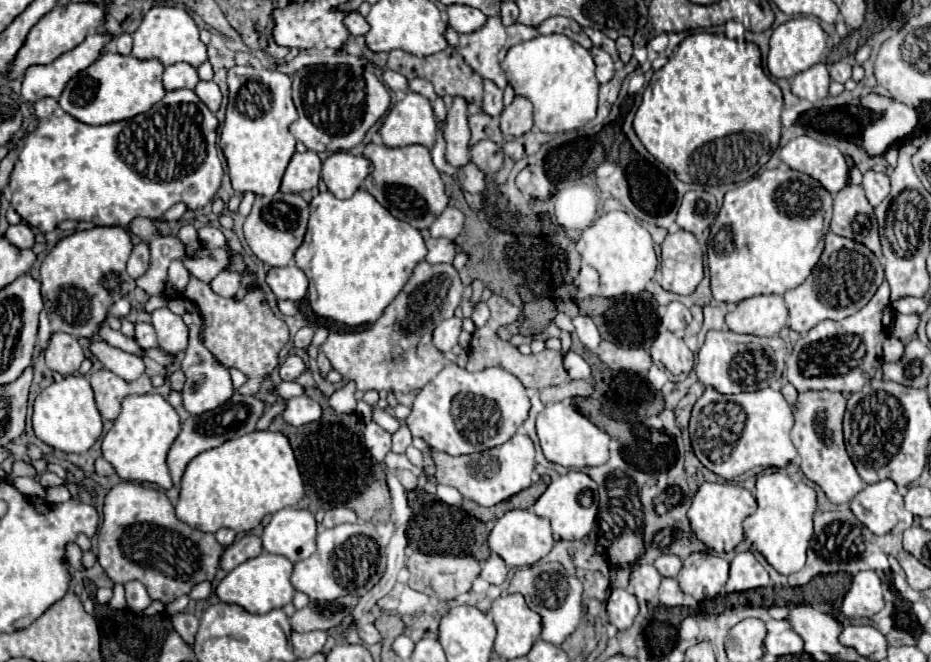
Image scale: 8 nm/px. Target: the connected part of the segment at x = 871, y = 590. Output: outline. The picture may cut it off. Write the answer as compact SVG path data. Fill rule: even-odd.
M872 570L854 574L840 612L846 618L872 618L876 612L884 608L880 584L880 578Z

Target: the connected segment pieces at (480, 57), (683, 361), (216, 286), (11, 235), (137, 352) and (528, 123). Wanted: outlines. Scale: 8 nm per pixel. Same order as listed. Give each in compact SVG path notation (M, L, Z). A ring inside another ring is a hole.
M494 16L494 18L488 18L488 22L480 30L476 30L472 34L460 34L458 52L464 58L464 62L482 78L492 80L492 78L496 78L496 74L500 70L504 82L500 82L496 86L500 90L504 90L508 82L504 76L504 70L500 68L500 62L508 48L510 48L510 44L508 44L506 28L502 26L500 18Z
M660 330L650 348L650 356L656 364L662 364L672 376L676 376L674 380L682 380L694 366L694 354L684 340L670 330Z
M222 270L212 282L210 288L220 294L220 296L234 296L242 286L242 276L238 272L230 272L230 270Z
M18 224L18 226L10 226L8 232L6 232L6 240L16 246L18 250L24 250L24 248L32 248L34 246L34 234L30 230L28 224Z
M106 324L98 330L98 336L100 336L104 342L108 342L110 346L114 346L114 348L120 348L120 350L124 350L124 352L128 352L128 354L134 354L134 356L144 358L144 350L136 344L136 340L126 338L122 332L116 332L116 330L112 330L112 328L106 326Z
M516 96L500 114L500 130L504 136L520 138L532 128L532 104L524 96Z

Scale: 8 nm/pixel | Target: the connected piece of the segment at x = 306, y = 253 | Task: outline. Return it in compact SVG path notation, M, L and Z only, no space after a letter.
M360 188L352 198L346 198L346 200L338 200L338 198L336 198L332 192L328 192L328 190L326 190L326 192L320 192L320 194L316 194L316 196L312 198L312 202L310 202L308 230L306 230L304 242L302 242L302 244L296 248L296 252L294 252L294 262L296 262L296 266L298 266L300 270L304 270L306 278L308 278L308 282L310 282L310 286L308 286L308 302L310 302L310 308L314 310L314 314L316 314L316 316L322 316L322 318L330 318L330 320L342 322L342 324L346 324L346 326L349 327L356 327L362 326L362 324L372 324L372 322L378 320L378 316L384 312L384 308L386 308L386 306L396 298L396 294L404 288L404 284L408 282L412 270L416 268L418 262L424 260L424 256L426 256L426 244L424 244L424 238L422 238L420 230L416 230L416 228L412 228L410 224L406 224L406 222L394 218L386 208L382 208L382 206L374 200L374 196L370 196L366 190Z

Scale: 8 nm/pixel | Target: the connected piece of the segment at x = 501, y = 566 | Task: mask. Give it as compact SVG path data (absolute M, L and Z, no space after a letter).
M492 554L488 560L482 562L482 572L480 576L492 584L502 584L506 580L508 574L508 566L504 564L504 560L498 554Z

